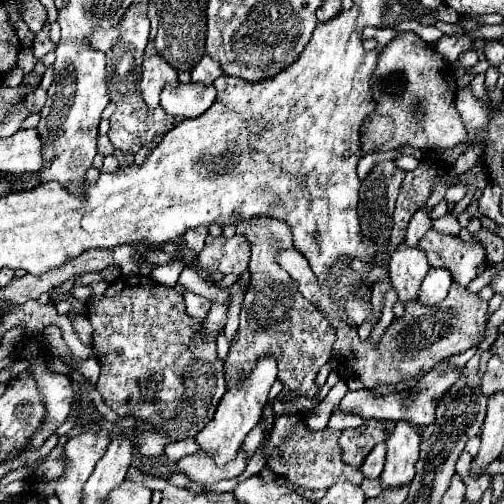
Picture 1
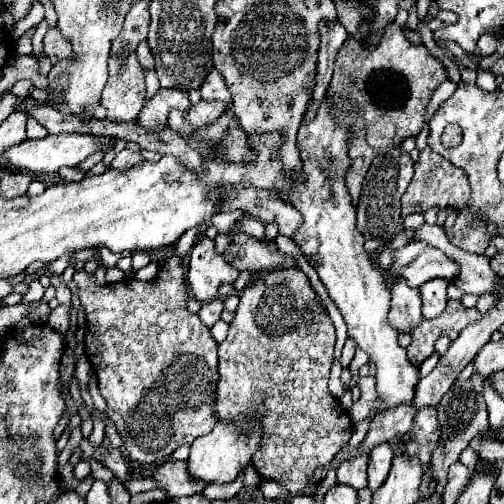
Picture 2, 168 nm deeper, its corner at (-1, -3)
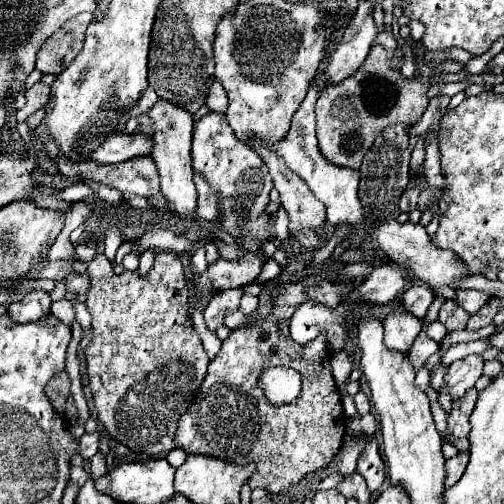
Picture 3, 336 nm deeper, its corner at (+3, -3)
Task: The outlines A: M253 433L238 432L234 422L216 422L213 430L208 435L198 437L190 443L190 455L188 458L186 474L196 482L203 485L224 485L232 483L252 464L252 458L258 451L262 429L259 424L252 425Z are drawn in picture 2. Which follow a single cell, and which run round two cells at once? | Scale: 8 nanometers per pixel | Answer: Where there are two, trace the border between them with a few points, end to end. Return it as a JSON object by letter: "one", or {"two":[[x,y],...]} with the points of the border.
{"A":"one"}

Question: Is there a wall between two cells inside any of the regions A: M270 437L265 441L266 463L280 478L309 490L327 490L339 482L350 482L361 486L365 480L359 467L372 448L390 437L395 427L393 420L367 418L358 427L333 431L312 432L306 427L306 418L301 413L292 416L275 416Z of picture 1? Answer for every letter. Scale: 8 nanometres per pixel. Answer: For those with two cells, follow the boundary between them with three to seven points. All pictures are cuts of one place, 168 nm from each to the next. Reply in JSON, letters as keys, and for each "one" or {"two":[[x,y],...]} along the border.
{"A":{"two":[[341,431],[338,439],[341,459],[345,463],[358,468]]}}

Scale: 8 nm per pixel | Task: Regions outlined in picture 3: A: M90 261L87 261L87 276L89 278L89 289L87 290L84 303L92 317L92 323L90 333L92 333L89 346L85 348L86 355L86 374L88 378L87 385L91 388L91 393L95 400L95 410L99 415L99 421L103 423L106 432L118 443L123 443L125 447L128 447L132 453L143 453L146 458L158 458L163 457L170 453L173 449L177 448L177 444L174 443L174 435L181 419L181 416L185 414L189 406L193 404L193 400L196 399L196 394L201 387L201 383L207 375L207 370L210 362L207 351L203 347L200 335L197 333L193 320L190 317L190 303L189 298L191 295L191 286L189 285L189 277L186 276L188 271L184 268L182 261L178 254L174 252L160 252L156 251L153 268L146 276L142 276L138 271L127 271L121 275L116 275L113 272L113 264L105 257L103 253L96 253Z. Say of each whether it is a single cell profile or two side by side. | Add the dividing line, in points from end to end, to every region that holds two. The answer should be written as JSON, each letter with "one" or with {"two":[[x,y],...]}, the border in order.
{"A":"one"}

